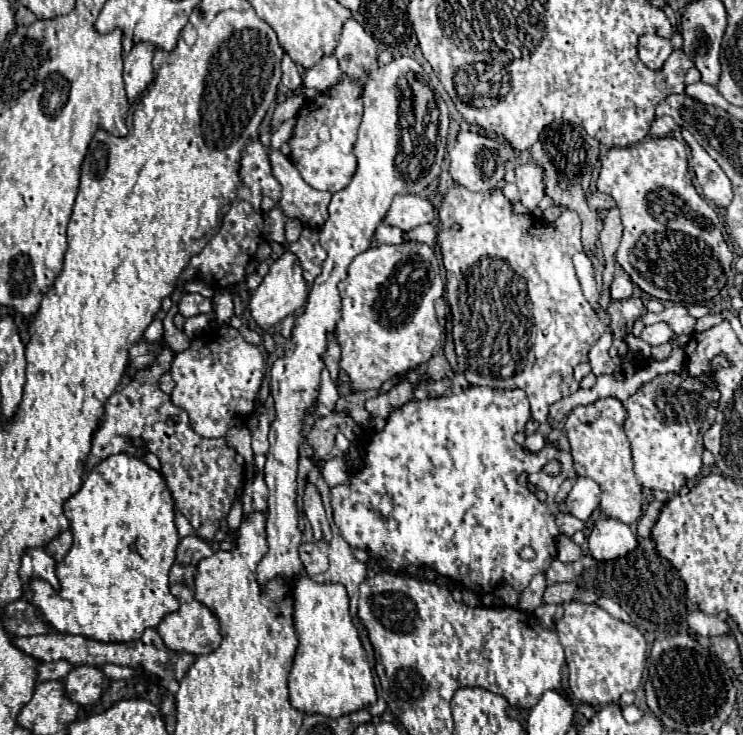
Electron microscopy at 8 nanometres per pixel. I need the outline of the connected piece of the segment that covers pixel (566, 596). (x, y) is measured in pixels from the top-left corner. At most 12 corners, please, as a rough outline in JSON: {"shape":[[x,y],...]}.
{"shape":[[574,583],[546,587],[544,603],[568,603],[574,599]]}

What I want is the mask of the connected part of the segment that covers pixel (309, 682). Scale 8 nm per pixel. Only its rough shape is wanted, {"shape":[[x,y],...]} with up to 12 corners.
{"shape":[[302,575],[290,703],[346,715],[376,701],[340,583]]}

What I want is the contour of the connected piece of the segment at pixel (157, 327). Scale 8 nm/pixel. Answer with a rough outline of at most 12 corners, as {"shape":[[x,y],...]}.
{"shape":[[160,319],[148,325],[144,331],[150,343],[160,341],[162,321]]}

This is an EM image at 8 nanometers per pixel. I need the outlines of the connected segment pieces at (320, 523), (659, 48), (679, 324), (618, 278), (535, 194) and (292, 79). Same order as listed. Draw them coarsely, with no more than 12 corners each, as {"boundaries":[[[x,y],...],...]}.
{"boundaries":[[[304,483],[304,513],[314,537],[328,543],[332,533],[318,487]],[[646,33],[638,39],[638,57],[660,69],[672,51],[670,39]],[[684,305],[644,313],[646,325],[664,321],[674,333],[694,333],[696,319]],[[626,271],[614,273],[612,299],[628,299],[634,283]],[[516,167],[520,203],[534,211],[546,193],[544,169]],[[288,53],[282,57],[282,83],[298,89],[302,77]]]}

